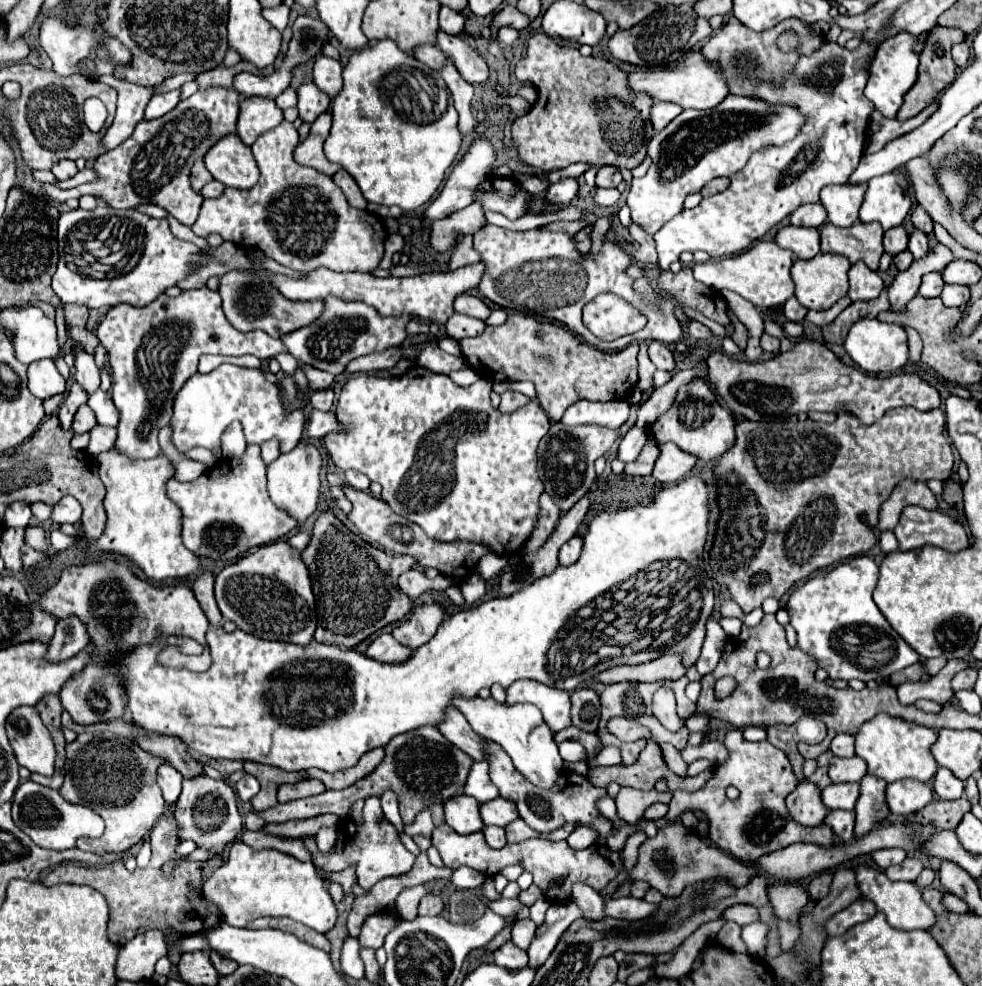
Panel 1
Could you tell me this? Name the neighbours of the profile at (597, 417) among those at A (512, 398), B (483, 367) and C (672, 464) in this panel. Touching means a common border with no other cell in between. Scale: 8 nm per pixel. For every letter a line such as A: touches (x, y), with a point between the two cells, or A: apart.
A: apart
B: touches (589, 400)
C: apart

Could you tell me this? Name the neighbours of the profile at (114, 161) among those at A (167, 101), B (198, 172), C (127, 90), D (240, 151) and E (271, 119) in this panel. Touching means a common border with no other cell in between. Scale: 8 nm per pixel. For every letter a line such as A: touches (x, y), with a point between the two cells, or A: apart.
A: touches (164, 114)
B: touches (189, 176)
C: touches (127, 137)
D: touches (217, 141)
E: touches (238, 114)

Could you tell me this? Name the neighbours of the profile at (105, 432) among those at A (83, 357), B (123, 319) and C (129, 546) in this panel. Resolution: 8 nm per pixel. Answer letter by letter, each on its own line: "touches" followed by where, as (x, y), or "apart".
A: apart
B: touches (116, 436)
C: touches (105, 451)

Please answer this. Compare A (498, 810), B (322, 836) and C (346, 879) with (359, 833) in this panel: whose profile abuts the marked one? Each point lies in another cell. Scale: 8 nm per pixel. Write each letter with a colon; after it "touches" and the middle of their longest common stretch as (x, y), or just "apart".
A: apart
B: touches (332, 846)
C: touches (341, 870)

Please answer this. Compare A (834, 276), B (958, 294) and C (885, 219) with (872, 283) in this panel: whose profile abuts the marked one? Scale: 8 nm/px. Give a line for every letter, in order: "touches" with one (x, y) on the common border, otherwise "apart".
A: touches (847, 280)
B: apart
C: apart

